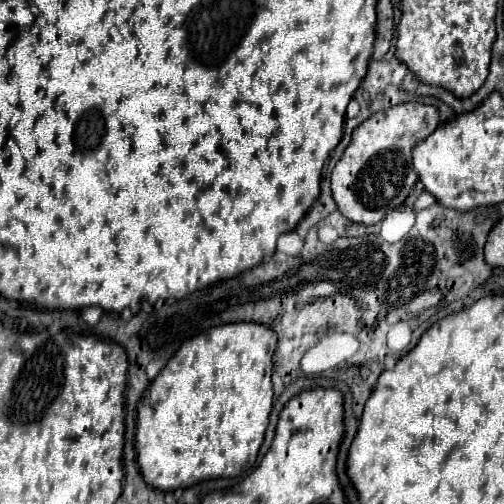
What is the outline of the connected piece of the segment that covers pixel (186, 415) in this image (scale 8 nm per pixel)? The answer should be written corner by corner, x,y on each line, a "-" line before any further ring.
261,323
217,325
187,339
179,347
155,381
151,381
137,405
135,449
147,485
175,491
177,487
189,487
207,479
237,477
245,471
245,465
255,459
261,449
273,405
271,373
275,349
277,333

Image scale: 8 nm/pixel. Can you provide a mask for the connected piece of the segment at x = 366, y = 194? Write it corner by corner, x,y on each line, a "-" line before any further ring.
401,103
377,111
363,121
351,135
343,157
331,173
331,191
337,209
355,223
375,225
387,211
401,207
417,183
411,149
417,141
431,135
439,125
439,109
425,103

